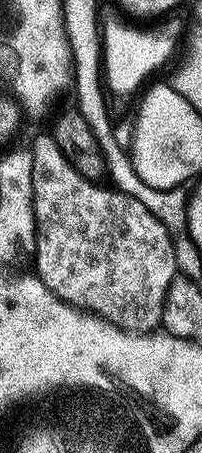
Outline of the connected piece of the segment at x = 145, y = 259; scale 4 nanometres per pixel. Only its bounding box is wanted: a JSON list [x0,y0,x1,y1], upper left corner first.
[33,132,179,334]

